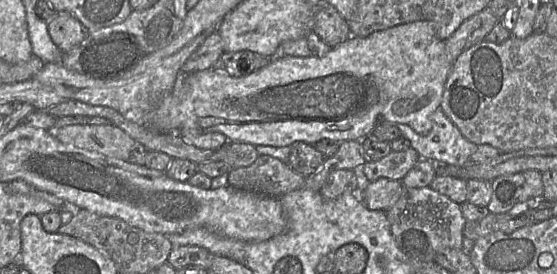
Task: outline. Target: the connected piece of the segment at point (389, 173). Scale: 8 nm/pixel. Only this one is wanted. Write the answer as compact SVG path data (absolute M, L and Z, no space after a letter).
M412 147L397 152L392 150L377 161L365 162L363 171L368 182L376 181L379 178L402 181L419 160L419 154Z

